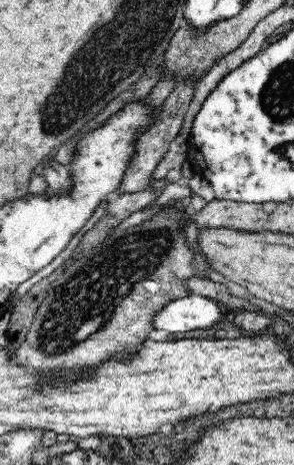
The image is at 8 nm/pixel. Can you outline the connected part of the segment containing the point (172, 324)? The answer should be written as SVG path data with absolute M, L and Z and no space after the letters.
M187 295L166 304L152 318L155 330L169 333L209 330L219 326L226 310L216 300L201 295Z

